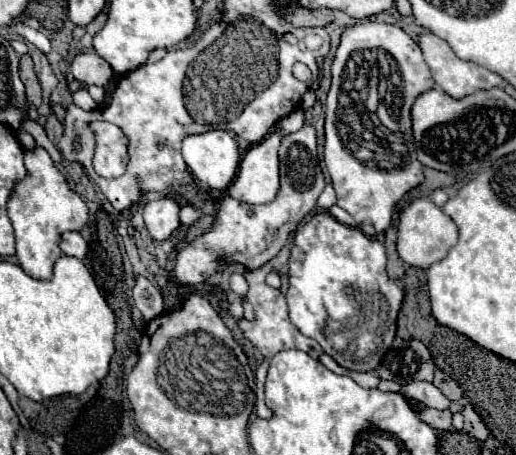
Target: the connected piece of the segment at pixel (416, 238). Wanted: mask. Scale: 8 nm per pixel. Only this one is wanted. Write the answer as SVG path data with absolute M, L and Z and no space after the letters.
M429 198L413 200L399 216L399 236L397 236L397 252L409 264L417 268L429 268L431 264L445 258L449 248L457 242L457 224L439 206L435 206Z

